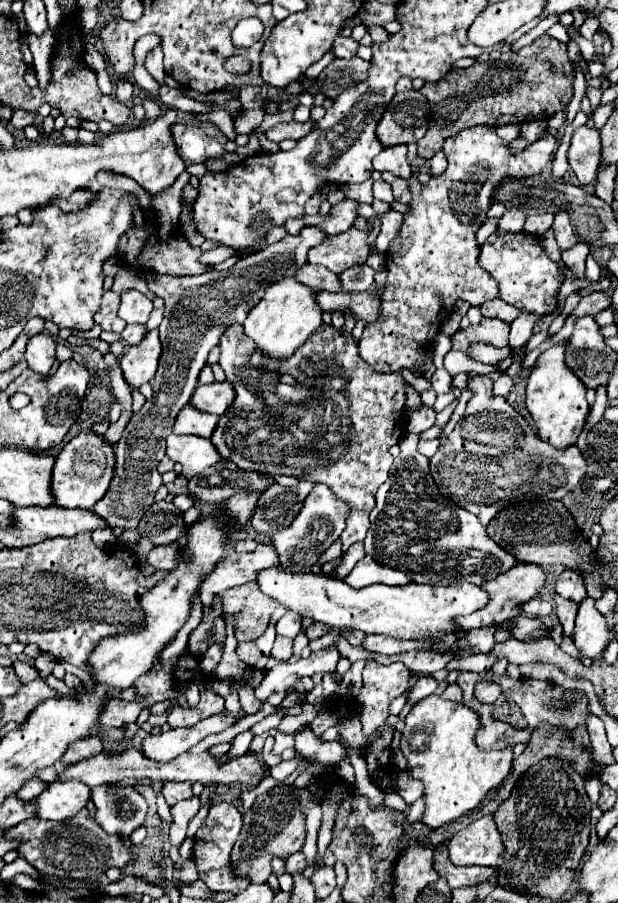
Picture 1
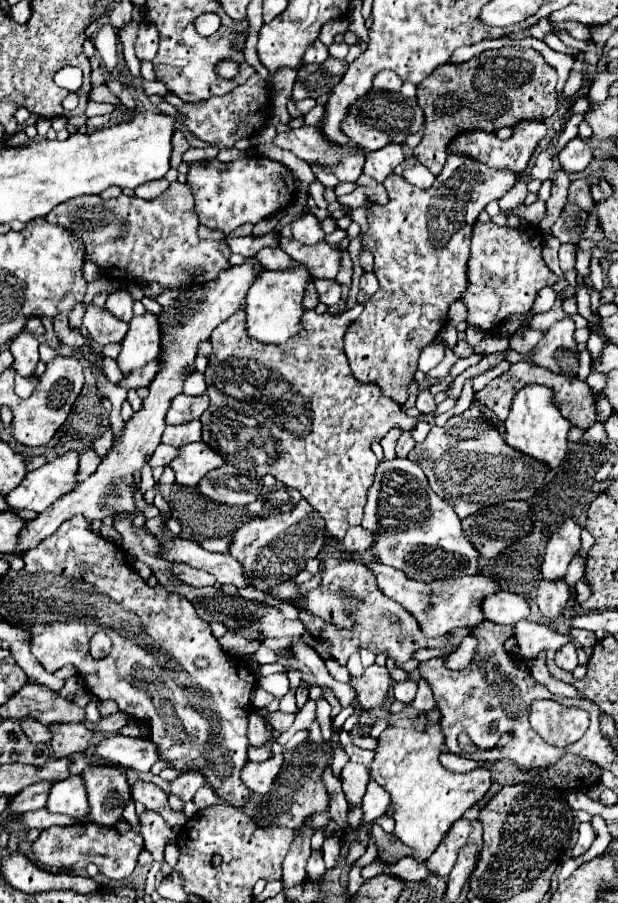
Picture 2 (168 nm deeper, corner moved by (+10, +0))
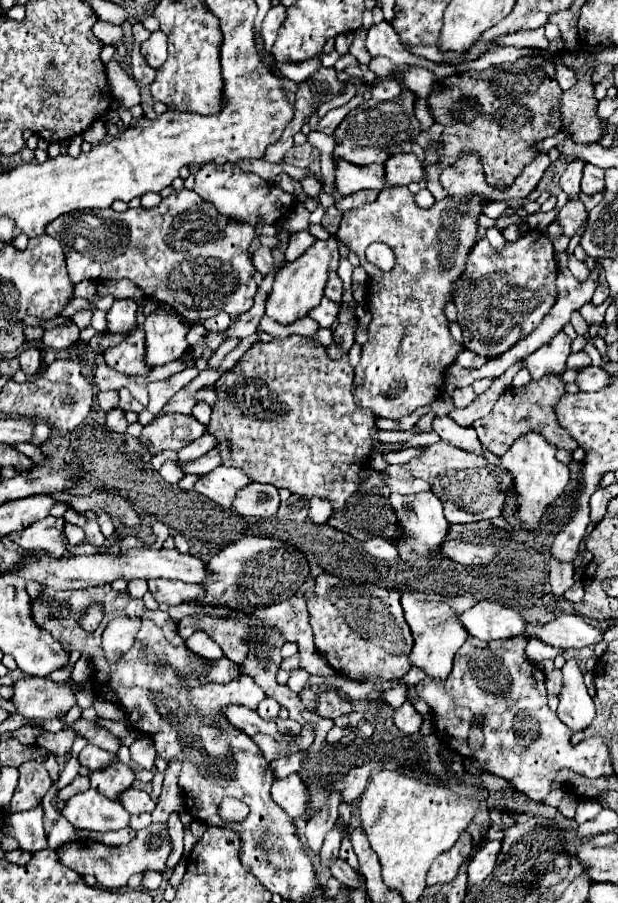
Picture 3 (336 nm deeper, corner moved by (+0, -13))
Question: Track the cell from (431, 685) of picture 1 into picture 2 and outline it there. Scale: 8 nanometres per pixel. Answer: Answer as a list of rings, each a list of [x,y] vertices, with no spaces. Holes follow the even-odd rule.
[[[404,680],[404,682],[396,682],[394,684],[394,698],[402,704],[410,704],[416,696],[418,684],[414,680]]]

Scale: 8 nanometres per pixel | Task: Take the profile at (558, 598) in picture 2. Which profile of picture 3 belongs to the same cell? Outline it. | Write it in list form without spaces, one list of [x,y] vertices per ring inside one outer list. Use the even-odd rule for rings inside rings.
[[[550,557],[548,565],[550,565],[548,579],[552,585],[552,593],[554,593],[554,597],[560,597],[566,589],[570,589],[574,585],[572,563],[562,563],[562,561],[556,561],[554,557]]]

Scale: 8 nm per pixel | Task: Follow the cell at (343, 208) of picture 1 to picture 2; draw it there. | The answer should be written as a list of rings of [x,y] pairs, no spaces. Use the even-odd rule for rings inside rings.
[[[304,212],[298,220],[292,222],[292,236],[302,244],[318,244],[324,240],[326,232],[322,230],[322,222],[312,212]]]

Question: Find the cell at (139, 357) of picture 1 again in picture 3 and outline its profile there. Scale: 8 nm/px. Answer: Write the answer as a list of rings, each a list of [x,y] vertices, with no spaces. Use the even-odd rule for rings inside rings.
[[[156,309],[146,317],[144,331],[146,331],[146,363],[152,367],[176,361],[190,349],[186,341],[190,325],[184,323],[176,313]]]

